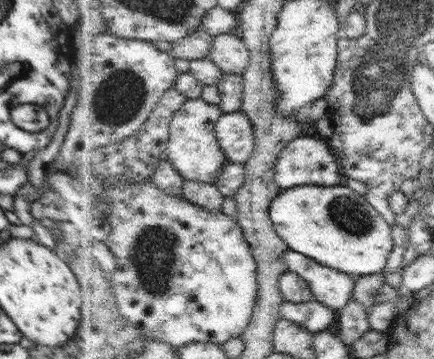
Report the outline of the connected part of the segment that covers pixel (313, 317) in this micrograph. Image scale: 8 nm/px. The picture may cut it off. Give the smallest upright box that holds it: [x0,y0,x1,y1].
[281,299,335,334]

